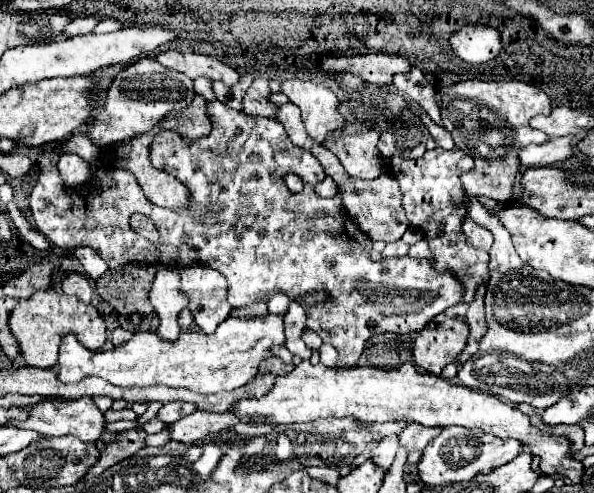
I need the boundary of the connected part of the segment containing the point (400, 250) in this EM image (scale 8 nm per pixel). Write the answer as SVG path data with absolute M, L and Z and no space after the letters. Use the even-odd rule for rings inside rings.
M396 240L392 244L386 244L384 248L384 258L392 258L392 256L406 256L408 254L408 244L404 244L402 240Z

